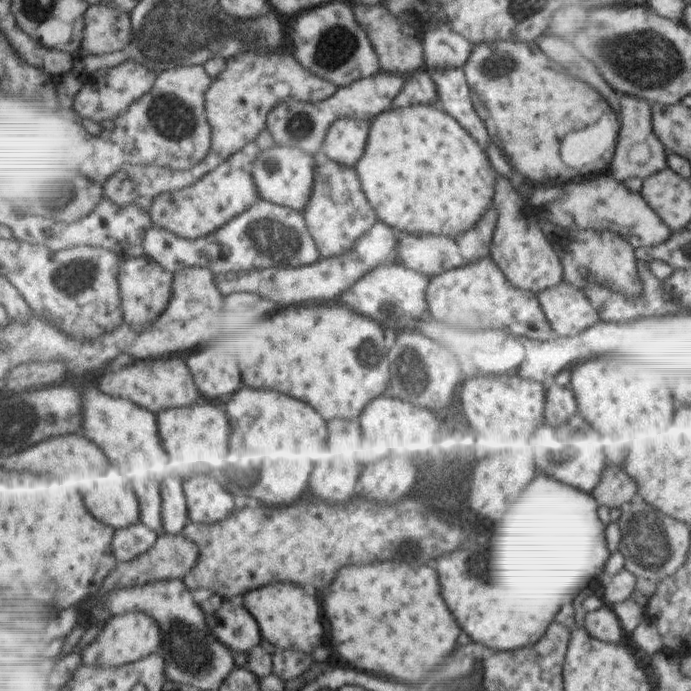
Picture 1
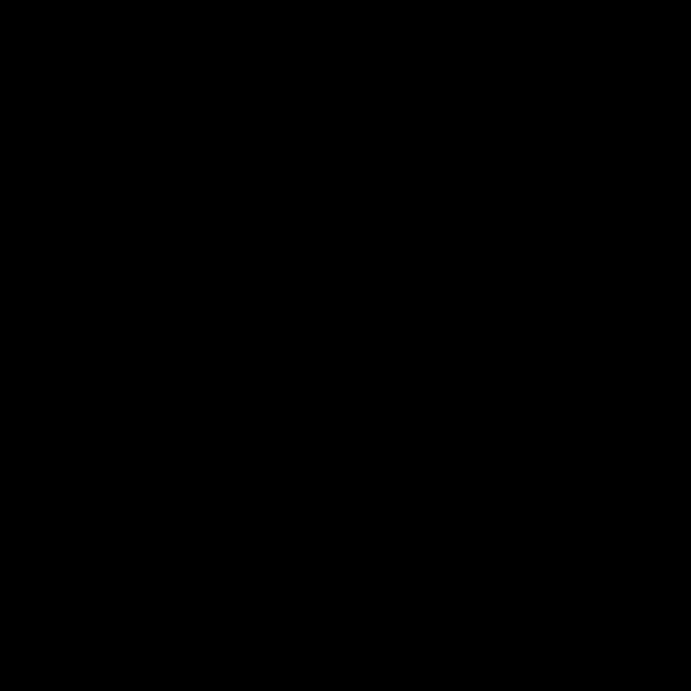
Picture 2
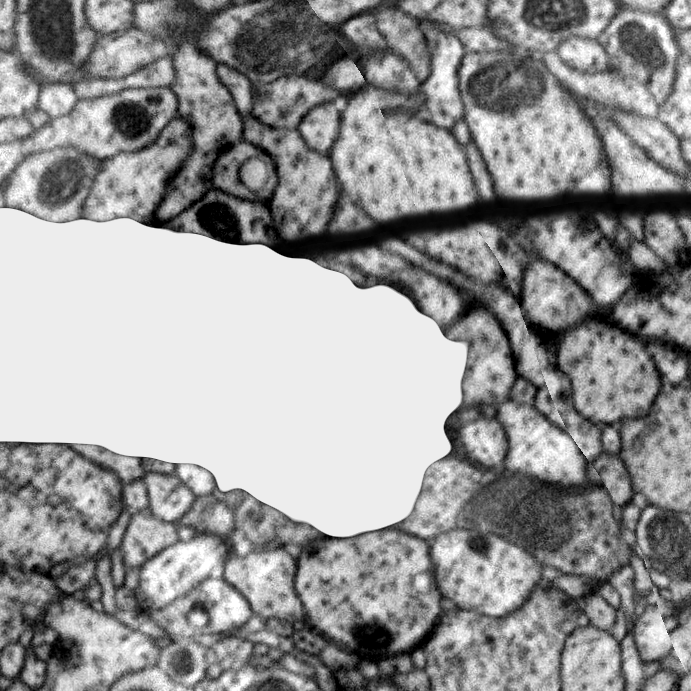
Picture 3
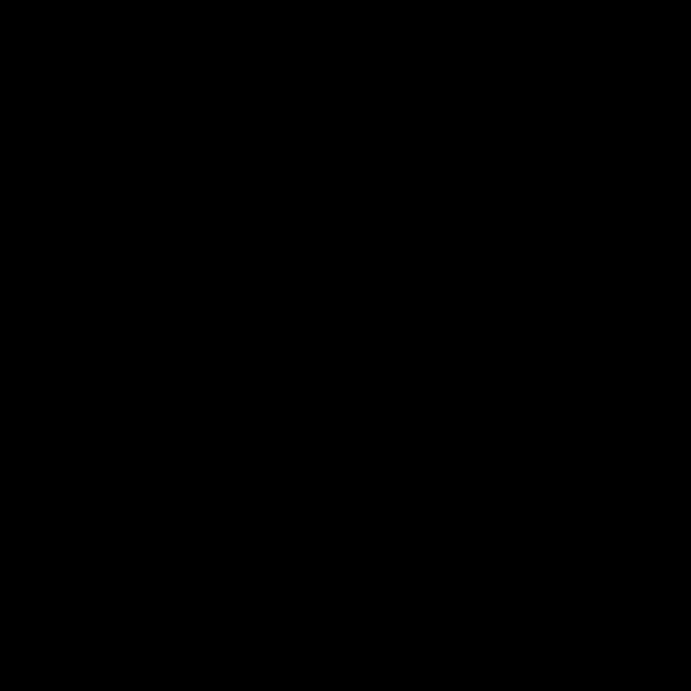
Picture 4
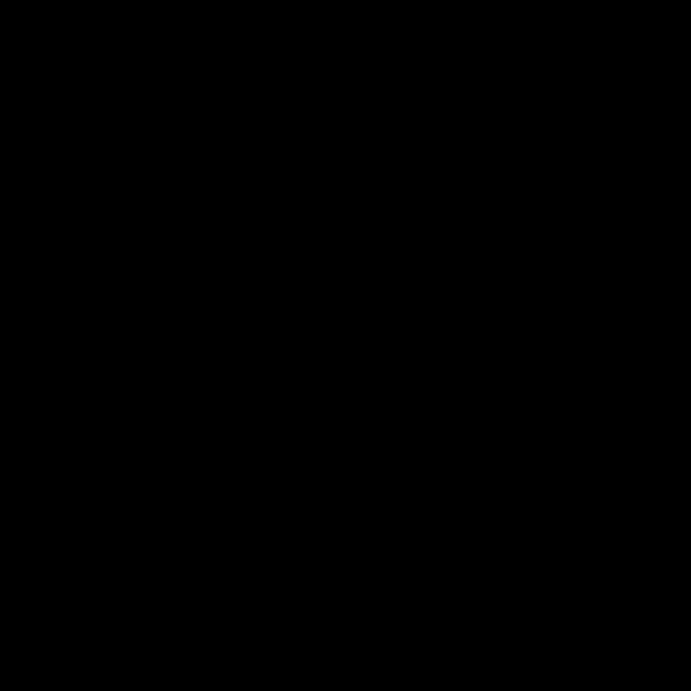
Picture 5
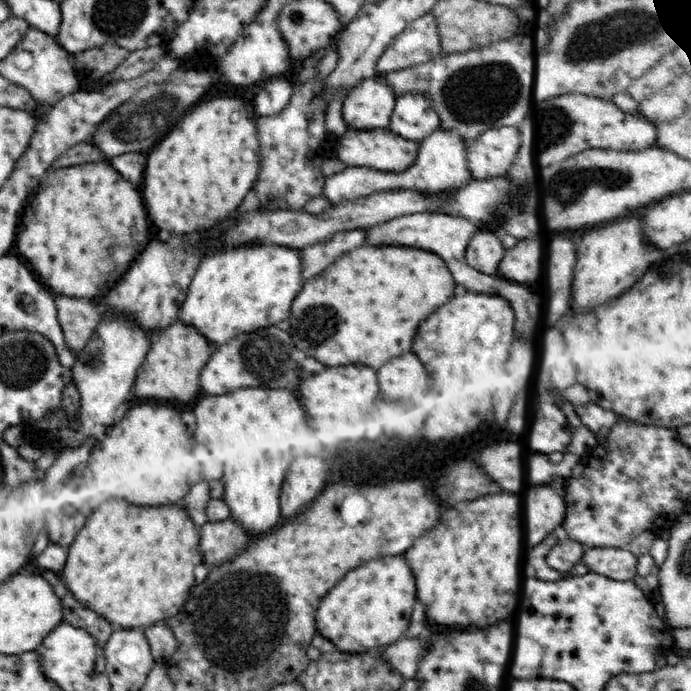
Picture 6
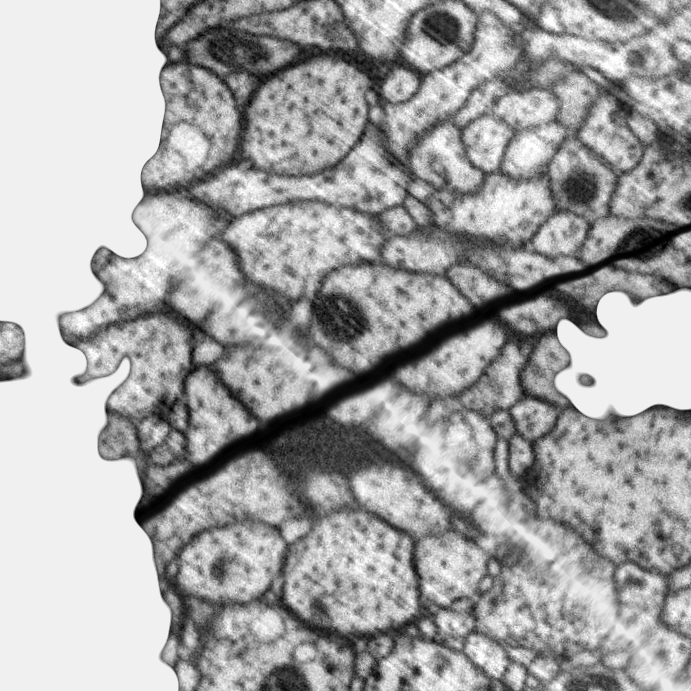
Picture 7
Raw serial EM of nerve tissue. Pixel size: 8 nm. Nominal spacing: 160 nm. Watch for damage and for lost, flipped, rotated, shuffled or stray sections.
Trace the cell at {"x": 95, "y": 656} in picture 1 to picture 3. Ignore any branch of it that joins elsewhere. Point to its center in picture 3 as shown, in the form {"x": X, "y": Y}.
{"x": 168, "y": 576}

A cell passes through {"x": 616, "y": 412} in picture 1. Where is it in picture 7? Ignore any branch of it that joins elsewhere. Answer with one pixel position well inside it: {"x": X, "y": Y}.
{"x": 139, "y": 368}

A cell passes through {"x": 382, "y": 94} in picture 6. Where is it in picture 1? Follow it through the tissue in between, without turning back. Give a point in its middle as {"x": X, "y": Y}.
{"x": 284, "y": 176}

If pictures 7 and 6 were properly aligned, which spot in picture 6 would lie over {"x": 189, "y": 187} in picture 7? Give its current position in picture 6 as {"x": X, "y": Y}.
{"x": 129, "y": 275}

